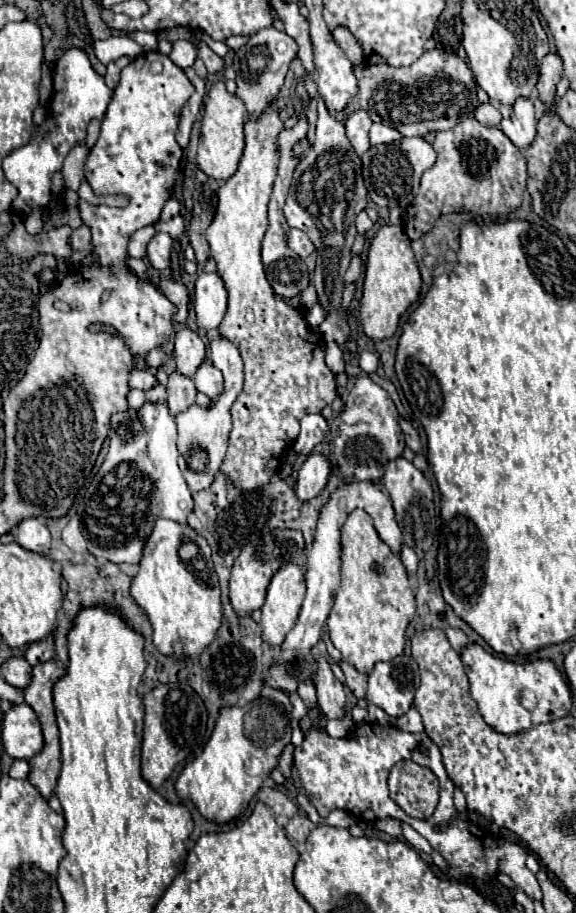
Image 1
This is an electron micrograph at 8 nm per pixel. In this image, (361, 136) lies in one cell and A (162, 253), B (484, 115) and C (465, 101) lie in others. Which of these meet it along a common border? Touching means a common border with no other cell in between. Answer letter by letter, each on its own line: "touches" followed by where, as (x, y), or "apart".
A: apart
B: apart
C: touches (360, 109)

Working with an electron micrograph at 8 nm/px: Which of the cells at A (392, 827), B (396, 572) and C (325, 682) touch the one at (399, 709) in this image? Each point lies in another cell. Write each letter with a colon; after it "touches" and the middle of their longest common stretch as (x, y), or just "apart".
A: apart
B: touches (385, 661)
C: apart

